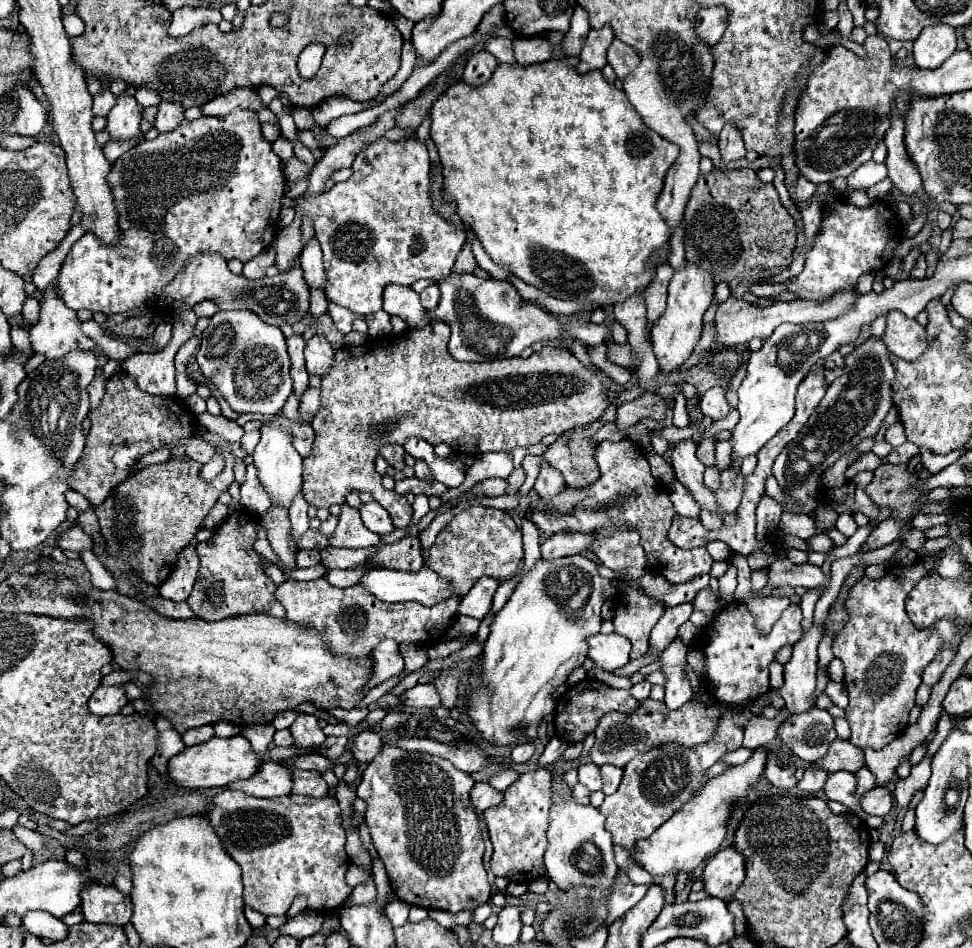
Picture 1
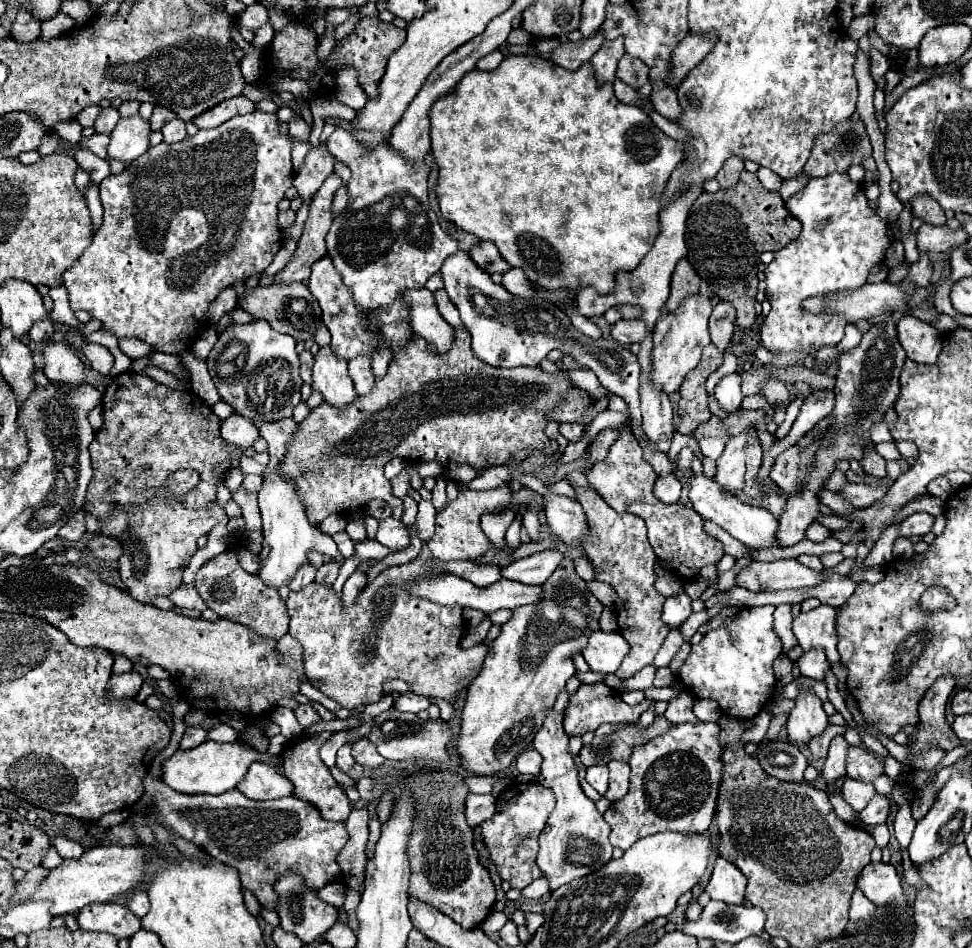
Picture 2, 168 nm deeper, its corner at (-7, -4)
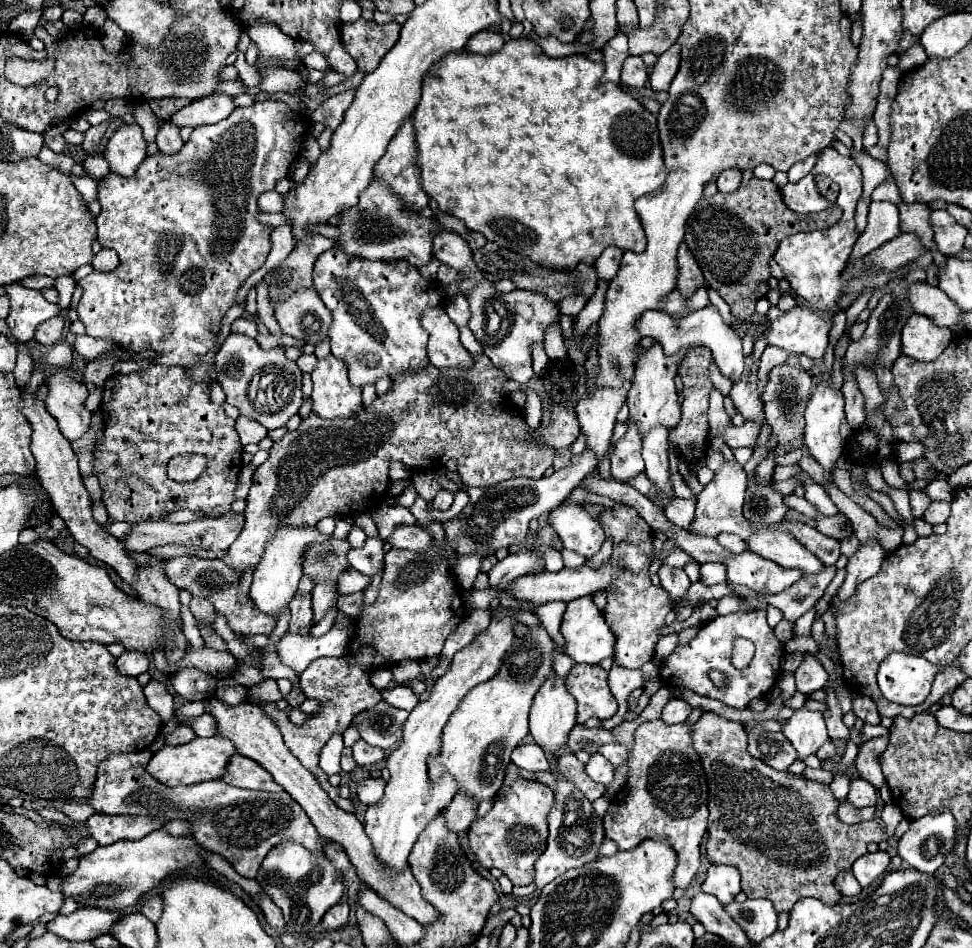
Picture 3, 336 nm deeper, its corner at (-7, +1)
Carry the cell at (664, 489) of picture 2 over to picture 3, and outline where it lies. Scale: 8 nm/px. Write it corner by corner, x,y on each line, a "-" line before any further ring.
639,474
639,476
635,476
633,480
629,480
629,484
631,484
635,490
639,490
643,496
651,494
651,488
653,488
653,482
647,478
647,474

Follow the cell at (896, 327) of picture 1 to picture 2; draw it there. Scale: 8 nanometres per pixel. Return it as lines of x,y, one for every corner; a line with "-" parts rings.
903,315
897,323
899,343
903,345
907,357
915,363
935,363
943,345
943,335
933,325
913,317

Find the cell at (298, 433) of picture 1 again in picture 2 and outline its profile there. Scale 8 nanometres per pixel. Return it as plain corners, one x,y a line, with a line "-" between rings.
289,417
289,419
283,419
279,423
261,423
261,421
255,421
255,425
257,425
261,437
269,445
269,457
271,457
271,461
265,467
265,471
261,473
265,477
279,463
279,459
283,459
287,443
293,437
293,433
297,431
297,423

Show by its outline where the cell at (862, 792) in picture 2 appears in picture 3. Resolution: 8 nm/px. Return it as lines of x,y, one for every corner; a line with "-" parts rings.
853,778
851,780
851,790
847,794
847,802
853,804
855,808
863,806
873,806
877,800
877,790
863,778

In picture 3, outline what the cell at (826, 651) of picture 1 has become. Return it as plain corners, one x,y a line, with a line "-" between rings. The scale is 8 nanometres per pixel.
911,490
911,512
913,512
915,518
921,518
929,504
931,504
931,500
925,496
925,492

